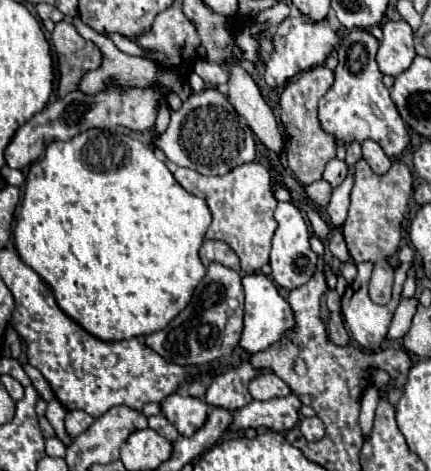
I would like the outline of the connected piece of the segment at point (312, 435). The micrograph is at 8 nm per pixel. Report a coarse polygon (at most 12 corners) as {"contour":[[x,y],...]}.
{"contour":[[304,417],[298,427],[308,441],[324,437],[318,417]]}

